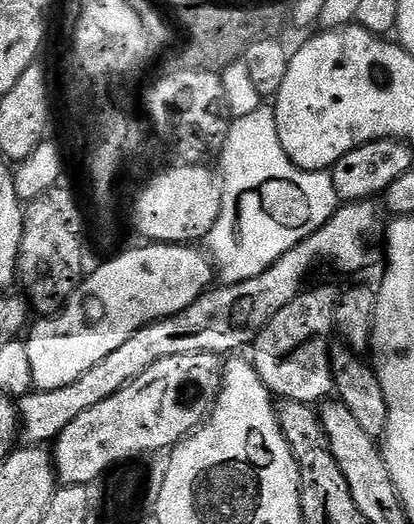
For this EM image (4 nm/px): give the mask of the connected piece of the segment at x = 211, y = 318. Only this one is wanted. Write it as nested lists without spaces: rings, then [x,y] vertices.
[[[374,199],[347,201],[339,204],[338,210],[330,216],[328,223],[324,223],[324,227],[320,227],[315,233],[308,235],[308,239],[304,239],[299,245],[292,247],[292,251],[288,251],[276,263],[272,263],[272,267],[268,267],[268,271],[235,285],[223,284],[222,289],[211,288],[200,294],[196,303],[192,303],[184,311],[144,326],[132,335],[132,339],[128,339],[128,343],[124,343],[124,347],[116,347],[116,351],[112,351],[112,355],[108,355],[108,359],[96,363],[96,367],[92,367],[92,371],[84,371],[84,375],[80,375],[80,379],[76,379],[76,383],[68,383],[68,387],[59,389],[34,389],[28,395],[17,398],[20,433],[23,438],[26,436],[25,444],[46,447],[57,441],[58,436],[64,431],[64,427],[68,427],[68,423],[72,423],[72,419],[76,419],[76,415],[84,415],[84,411],[88,411],[88,407],[96,407],[100,403],[104,403],[104,399],[116,395],[116,391],[120,391],[128,383],[132,383],[140,375],[144,375],[144,371],[148,371],[148,367],[152,367],[160,359],[168,359],[172,355],[196,355],[197,353],[234,355],[237,354],[234,353],[237,349],[242,349],[245,345],[247,348],[257,337],[258,332],[270,322],[272,315],[276,315],[276,311],[280,311],[280,307],[284,307],[303,292],[302,268],[314,269],[318,264],[331,265],[332,268],[339,269],[342,273],[358,273],[361,269],[368,268],[374,261],[374,253],[370,250],[370,236],[378,228],[380,228],[379,230],[383,228],[382,217],[384,218],[383,206]]]

